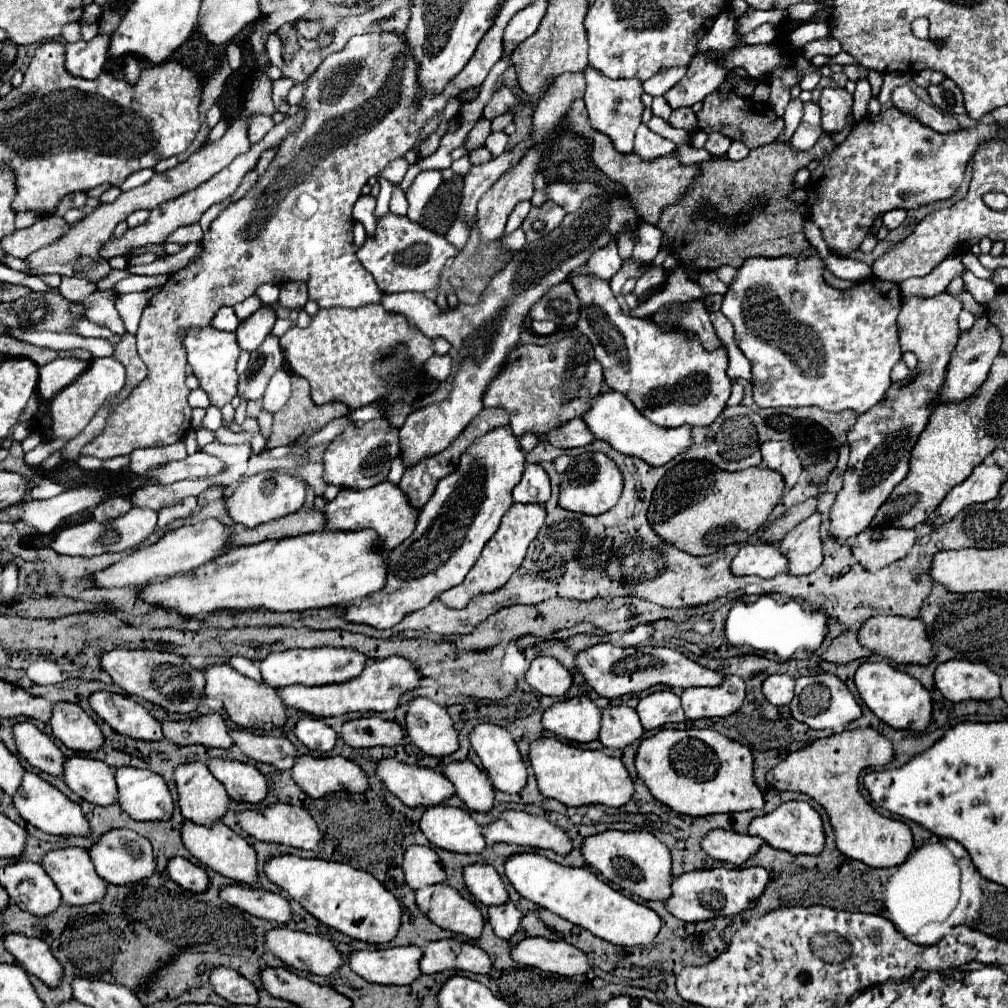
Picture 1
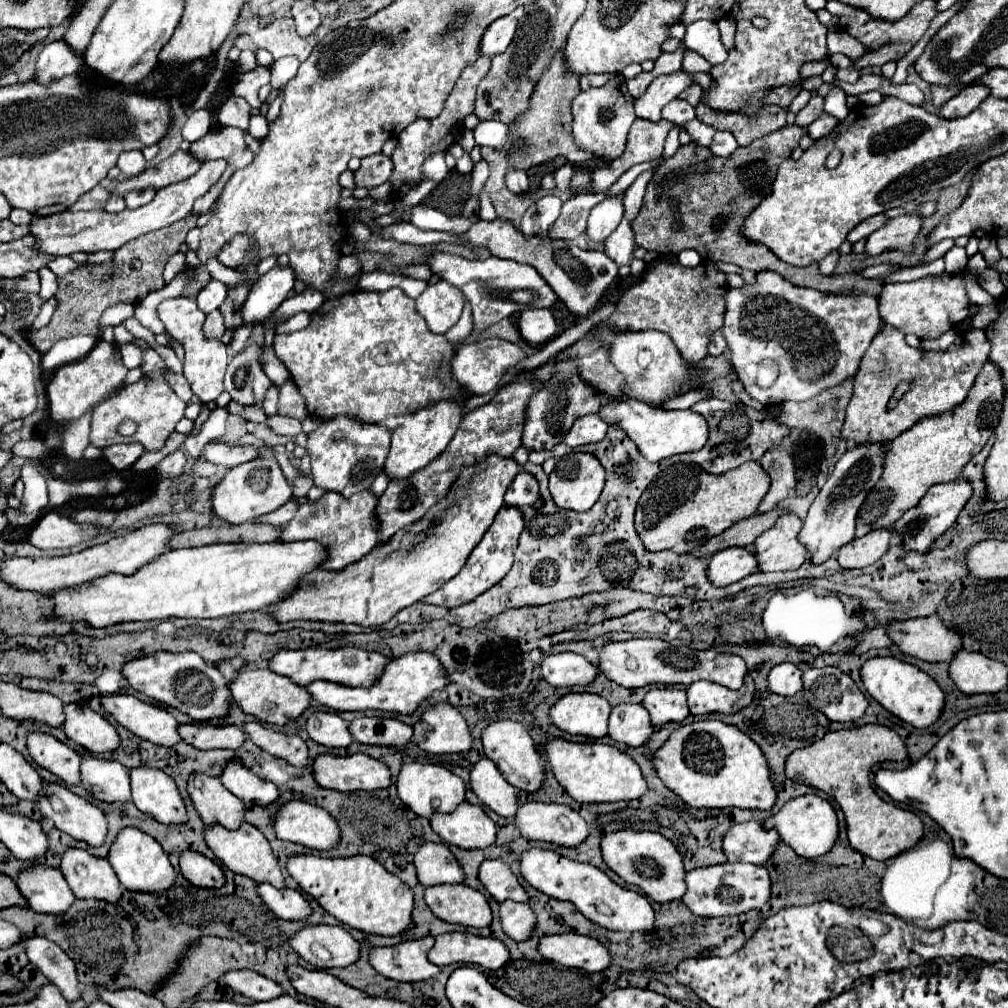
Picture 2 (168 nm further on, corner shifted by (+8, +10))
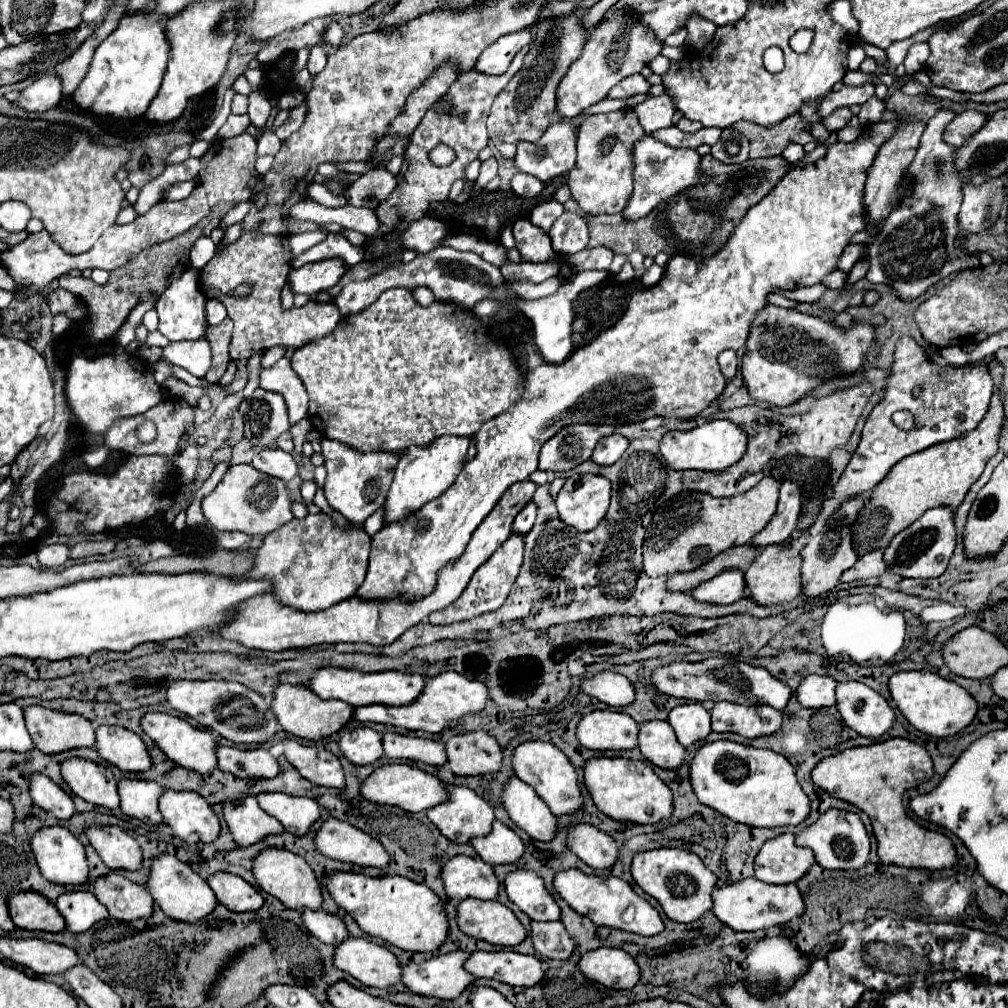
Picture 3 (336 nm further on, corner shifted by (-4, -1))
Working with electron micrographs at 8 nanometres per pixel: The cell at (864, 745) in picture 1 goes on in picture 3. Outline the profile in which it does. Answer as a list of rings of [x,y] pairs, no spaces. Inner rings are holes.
[[[891,738],[871,746],[849,748],[835,756],[823,758],[815,766],[811,778],[815,786],[829,792],[833,798],[857,806],[871,818],[873,834],[879,844],[877,852],[883,864],[925,870],[943,870],[957,864],[957,852],[953,842],[941,832],[931,832],[919,826],[905,812],[903,792],[933,778],[933,760],[921,744],[905,738]]]

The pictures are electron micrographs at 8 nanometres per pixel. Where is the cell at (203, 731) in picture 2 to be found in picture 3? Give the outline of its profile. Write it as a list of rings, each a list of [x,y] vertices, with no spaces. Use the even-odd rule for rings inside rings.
[[[235,746],[217,748],[219,768],[237,778],[275,778],[279,774],[279,762],[263,748],[239,750]]]

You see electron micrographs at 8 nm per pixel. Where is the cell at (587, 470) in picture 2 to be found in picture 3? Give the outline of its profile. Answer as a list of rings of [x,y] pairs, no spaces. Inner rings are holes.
[[[573,474],[561,488],[555,504],[559,518],[579,532],[593,530],[605,516],[611,484],[599,474]]]

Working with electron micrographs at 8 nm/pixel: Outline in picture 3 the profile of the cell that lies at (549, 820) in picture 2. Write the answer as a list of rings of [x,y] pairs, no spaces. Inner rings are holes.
[[[589,824],[569,828],[569,848],[591,868],[611,868],[619,856],[619,844],[607,834]]]

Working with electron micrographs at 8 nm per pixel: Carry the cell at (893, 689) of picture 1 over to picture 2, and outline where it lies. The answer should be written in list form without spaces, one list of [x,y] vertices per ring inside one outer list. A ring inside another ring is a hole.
[[[873,657],[867,659],[861,667],[861,681],[865,685],[865,691],[883,705],[889,713],[899,717],[901,721],[913,725],[913,727],[929,727],[937,721],[941,715],[945,695],[939,689],[939,685],[923,671],[919,671],[915,665],[903,663],[895,657]]]

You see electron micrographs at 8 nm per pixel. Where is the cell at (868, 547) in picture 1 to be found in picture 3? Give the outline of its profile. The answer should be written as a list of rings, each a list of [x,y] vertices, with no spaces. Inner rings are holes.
[[[875,550],[875,552],[869,552],[869,554],[861,556],[855,562],[855,566],[845,570],[845,574],[841,576],[841,582],[857,582],[857,580],[879,578],[881,574],[885,574],[885,570],[887,570],[887,566],[883,562],[883,552]]]

